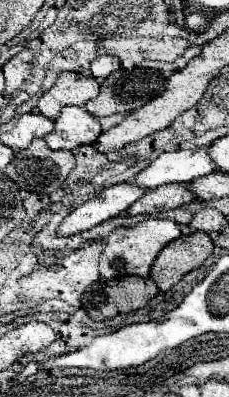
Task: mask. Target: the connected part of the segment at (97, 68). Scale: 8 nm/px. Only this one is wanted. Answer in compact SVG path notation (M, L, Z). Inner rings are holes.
M110 54L98 56L90 66L90 72L94 78L106 78L116 70L120 70L120 60L118 60L118 56L110 56Z

